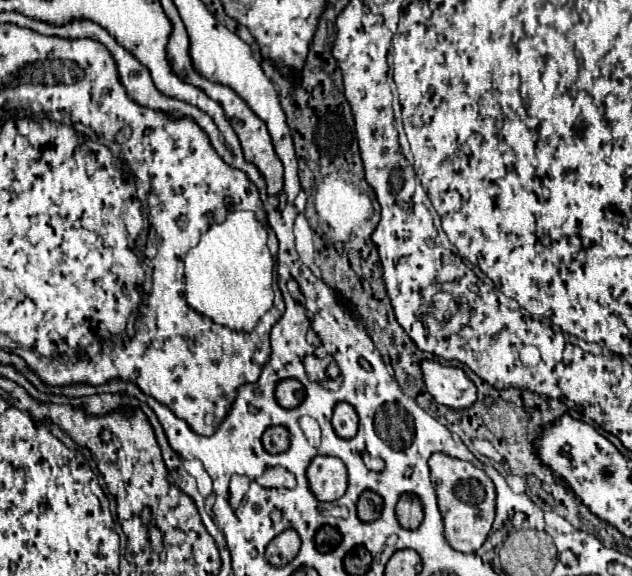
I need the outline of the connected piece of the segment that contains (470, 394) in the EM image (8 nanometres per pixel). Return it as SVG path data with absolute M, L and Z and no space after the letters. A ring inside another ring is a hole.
M422 360L420 368L422 368L424 384L438 404L456 410L474 404L476 386L460 368L444 366L436 360Z

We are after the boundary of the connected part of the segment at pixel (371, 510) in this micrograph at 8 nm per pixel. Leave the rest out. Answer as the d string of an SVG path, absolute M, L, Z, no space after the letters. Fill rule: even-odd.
M366 490L358 498L358 518L364 522L372 522L380 518L380 514L382 514L382 498L376 492Z

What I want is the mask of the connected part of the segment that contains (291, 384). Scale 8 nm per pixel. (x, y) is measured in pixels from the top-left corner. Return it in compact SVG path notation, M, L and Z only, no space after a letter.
M280 380L276 386L276 400L282 408L296 408L306 398L306 388L298 380Z

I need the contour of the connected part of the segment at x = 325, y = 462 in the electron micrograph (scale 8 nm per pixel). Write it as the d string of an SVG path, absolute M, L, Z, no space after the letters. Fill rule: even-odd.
M316 456L308 466L308 482L320 502L332 502L344 496L348 488L348 470L340 458Z

